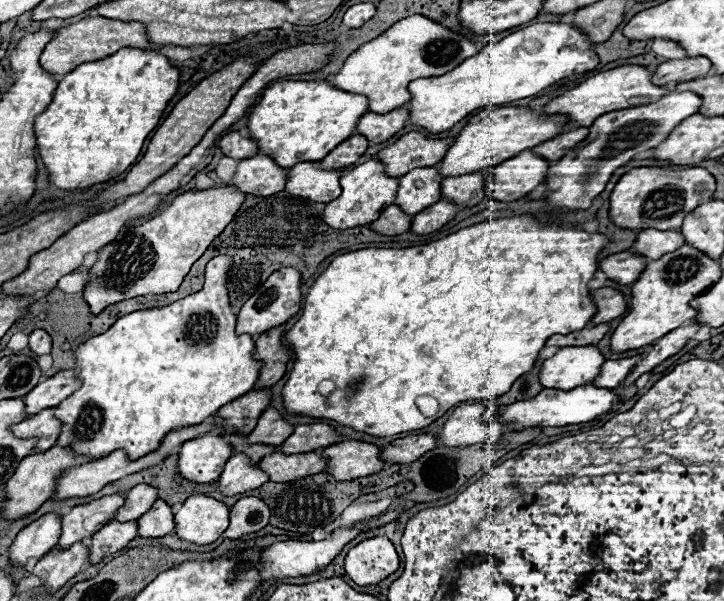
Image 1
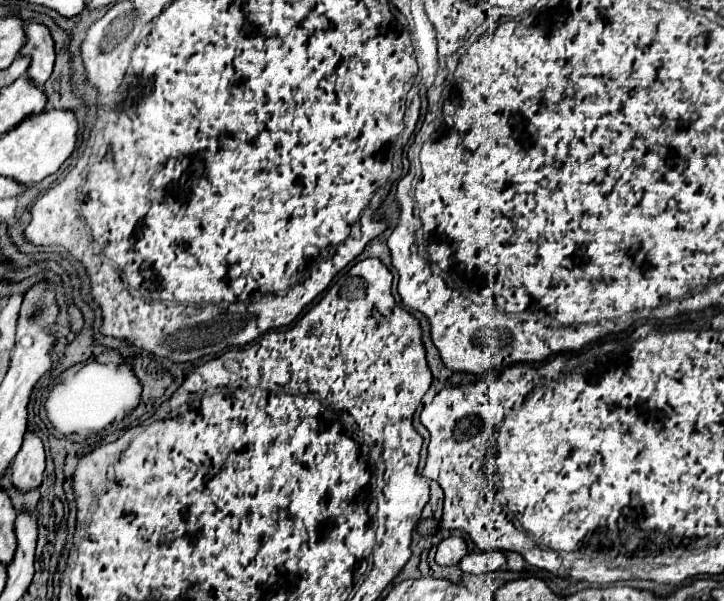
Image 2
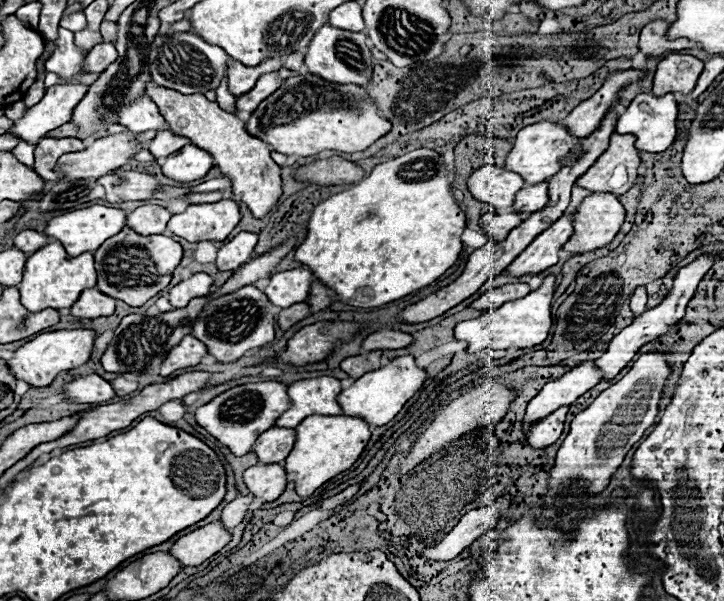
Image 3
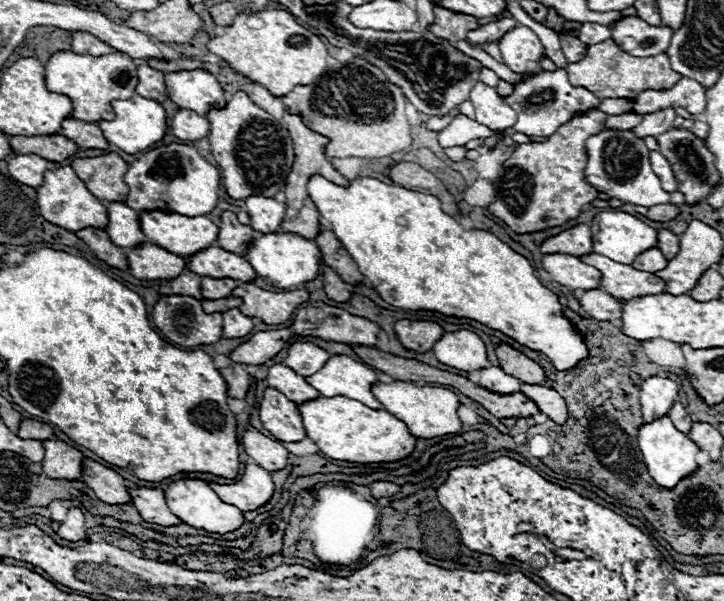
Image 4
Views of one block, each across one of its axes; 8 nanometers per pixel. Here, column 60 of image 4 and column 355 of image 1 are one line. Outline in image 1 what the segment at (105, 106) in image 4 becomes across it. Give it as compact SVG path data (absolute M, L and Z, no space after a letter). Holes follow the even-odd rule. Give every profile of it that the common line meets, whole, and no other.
M414 14L396 22L376 40L370 40L368 44L352 52L346 58L344 66L336 74L328 76L328 82L344 92L368 96L368 112L386 114L410 100L408 84L412 80L420 76L440 76L444 72L450 72L452 68L456 68L456 64L460 64L460 60L466 60L476 52L476 44L468 38L440 26L426 16Z

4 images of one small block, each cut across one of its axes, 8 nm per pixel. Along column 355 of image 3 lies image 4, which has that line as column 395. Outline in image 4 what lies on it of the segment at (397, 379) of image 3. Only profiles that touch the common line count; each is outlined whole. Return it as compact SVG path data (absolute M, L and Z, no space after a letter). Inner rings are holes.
M378 382L372 388L374 396L384 404L384 408L398 416L398 420L404 420L404 424L410 428L410 432L416 438L438 438L446 434L460 434L462 432L462 420L458 416L458 406L460 400L454 392L446 388L436 388L436 386L412 386L408 382L394 382L394 384L384 384Z

